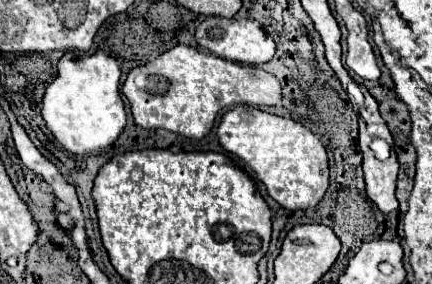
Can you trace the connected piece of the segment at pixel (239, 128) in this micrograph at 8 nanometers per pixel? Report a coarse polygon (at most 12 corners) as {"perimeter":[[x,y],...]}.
{"perimeter":[[250,105],[222,115],[222,149],[284,209],[328,189],[328,155],[302,123]]}

